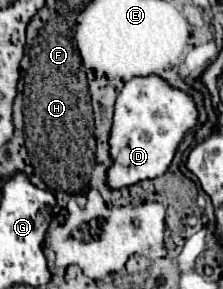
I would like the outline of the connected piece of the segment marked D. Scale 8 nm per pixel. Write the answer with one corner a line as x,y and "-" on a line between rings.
155,75
135,77
129,83
125,83
125,87
119,93
117,103
115,103
113,127
109,133
109,155
113,157
113,165
109,167
109,173
107,173
109,189
131,187
139,181
155,179
155,177
163,175
175,155
179,141
191,127
195,127
195,121
197,121
197,109
195,109
193,101
189,99
189,95
179,89
171,89
161,77
155,77

